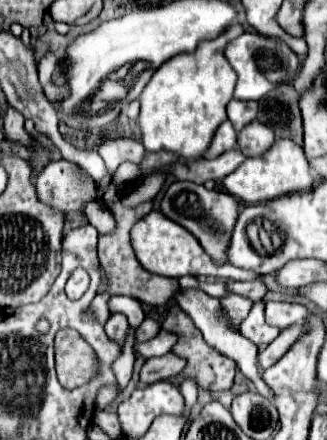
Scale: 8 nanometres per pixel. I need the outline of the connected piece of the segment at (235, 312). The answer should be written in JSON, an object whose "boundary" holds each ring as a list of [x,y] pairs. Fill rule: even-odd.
{"boundary":[[[232,294],[232,296],[222,300],[222,306],[228,312],[228,316],[232,320],[232,326],[238,328],[240,322],[248,316],[248,310],[252,308],[252,300],[246,298],[246,296],[240,296],[240,294]]]}

